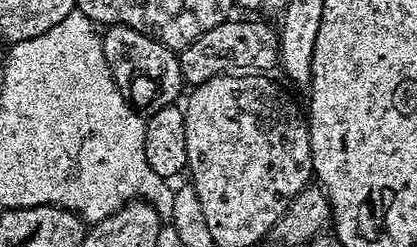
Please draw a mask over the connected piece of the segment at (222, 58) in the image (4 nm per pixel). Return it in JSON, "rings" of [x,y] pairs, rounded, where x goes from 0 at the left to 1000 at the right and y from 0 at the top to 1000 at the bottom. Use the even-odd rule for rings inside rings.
{"rings":[[[549,77],[523,109],[504,109],[494,142],[475,142],[465,174],[429,202],[432,267],[441,340],[468,352],[535,296],[580,296],[588,287],[652,287],[671,239],[671,142],[633,85],[564,85]]]}

